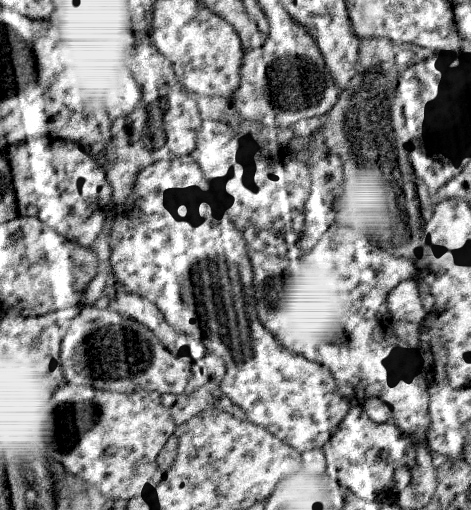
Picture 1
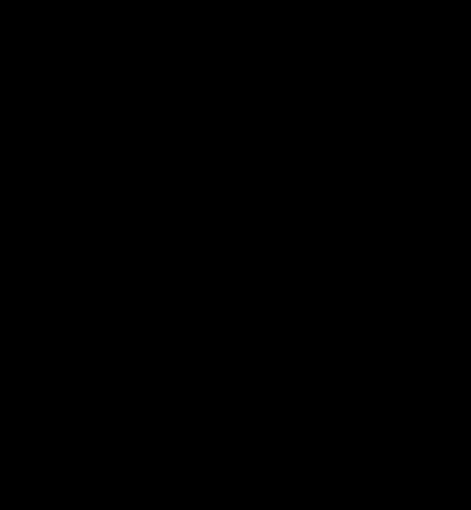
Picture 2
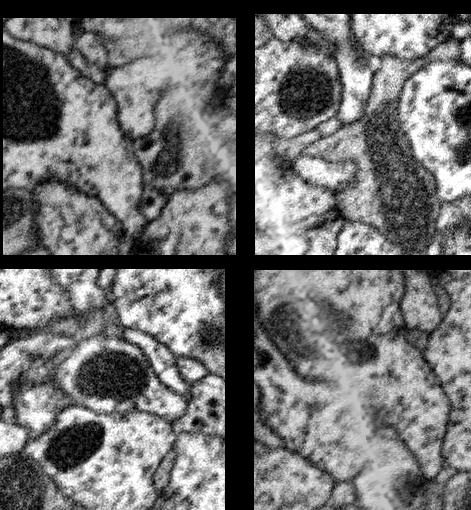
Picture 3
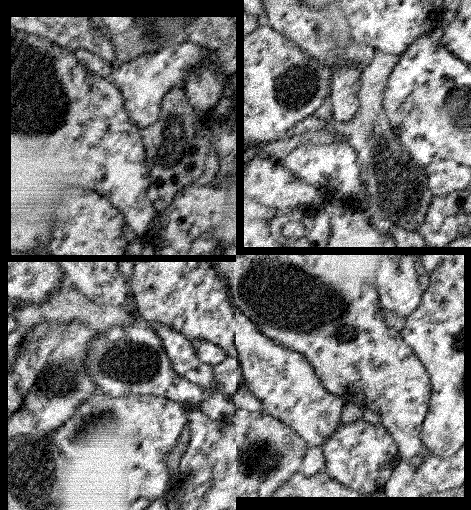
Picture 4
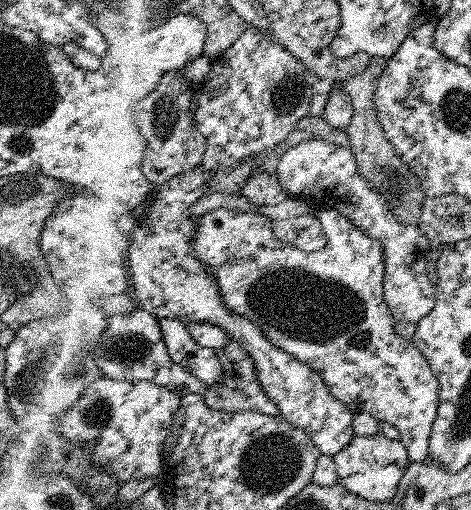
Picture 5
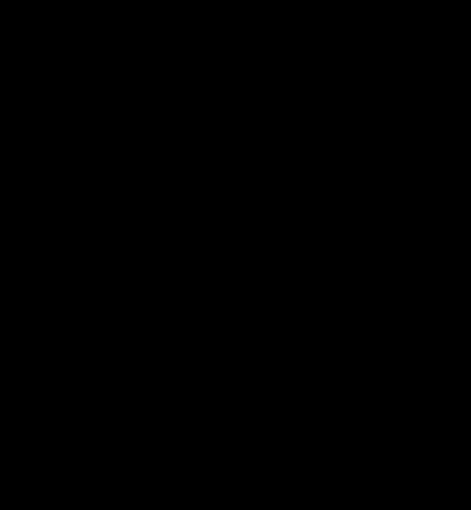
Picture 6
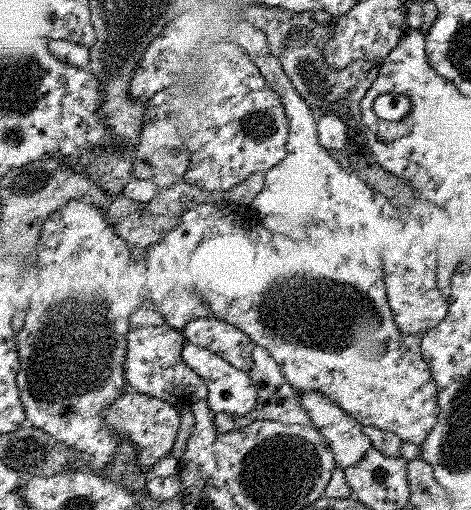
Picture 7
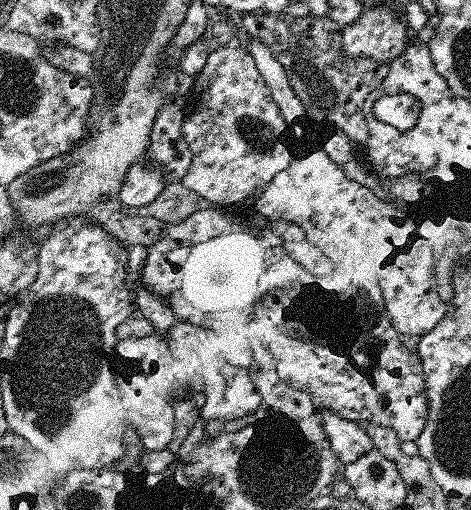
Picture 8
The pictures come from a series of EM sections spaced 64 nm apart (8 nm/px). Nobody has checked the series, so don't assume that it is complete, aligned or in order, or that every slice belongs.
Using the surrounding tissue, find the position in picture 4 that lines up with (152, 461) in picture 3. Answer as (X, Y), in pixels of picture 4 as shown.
(166, 446)

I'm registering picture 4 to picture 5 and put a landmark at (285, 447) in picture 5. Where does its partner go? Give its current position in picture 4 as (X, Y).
(275, 442)

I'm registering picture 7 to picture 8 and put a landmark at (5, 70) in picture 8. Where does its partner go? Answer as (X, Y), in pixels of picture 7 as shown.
(3, 66)

